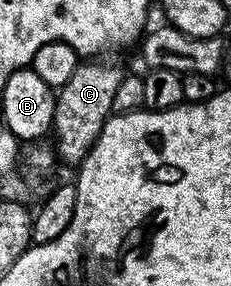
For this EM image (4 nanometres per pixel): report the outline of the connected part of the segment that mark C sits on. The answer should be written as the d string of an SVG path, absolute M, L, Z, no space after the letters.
M102 62L79 63L76 74L72 74L72 78L68 78L68 82L57 89L52 136L58 139L56 156L61 163L63 160L71 166L81 164L82 159L92 150L100 130L114 112L112 98L116 98L116 86L120 86L124 72L110 64L98 63Z

